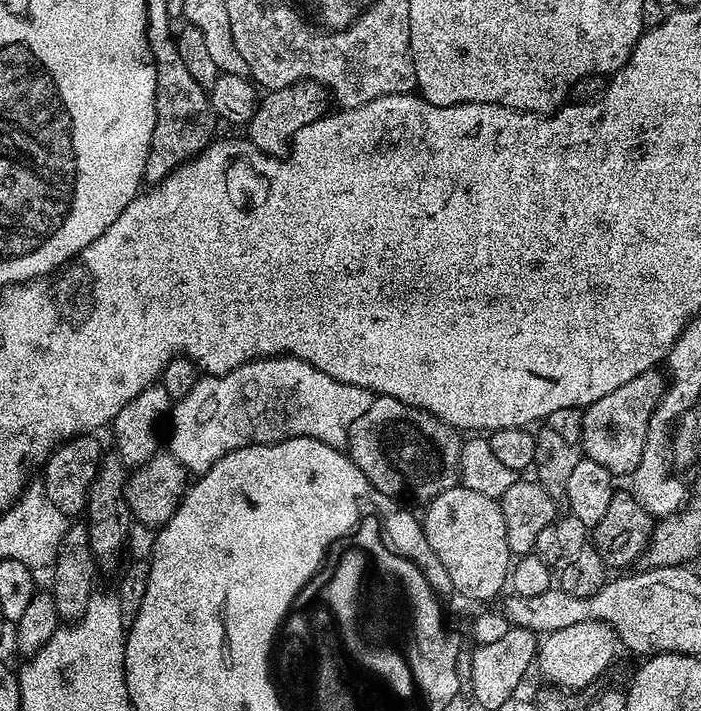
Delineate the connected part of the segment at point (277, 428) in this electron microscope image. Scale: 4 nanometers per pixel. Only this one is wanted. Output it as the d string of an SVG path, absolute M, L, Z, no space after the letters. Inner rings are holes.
M273 356L257 358L238 366L225 376L201 375L195 385L182 399L175 401L170 409L172 425L166 428L166 448L189 473L199 474L210 470L218 458L239 448L257 444L277 444L290 438L314 438L326 442L328 448L343 449L348 443L348 431L357 418L370 410L373 393L353 384L343 384L307 364L297 356Z

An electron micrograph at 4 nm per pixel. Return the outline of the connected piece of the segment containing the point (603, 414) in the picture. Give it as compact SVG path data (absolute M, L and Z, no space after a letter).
M653 370L638 374L638 378L630 378L626 386L618 386L618 390L606 394L606 398L598 398L598 402L583 409L582 440L580 443L583 455L620 478L628 476L638 466L648 436L648 423L662 398L666 387L666 376L663 371Z

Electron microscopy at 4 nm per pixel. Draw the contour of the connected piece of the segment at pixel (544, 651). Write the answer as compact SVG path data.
M597 620L578 622L566 630L549 632L538 648L538 672L557 689L584 688L592 684L612 664L612 655L618 649L618 637L612 627Z

